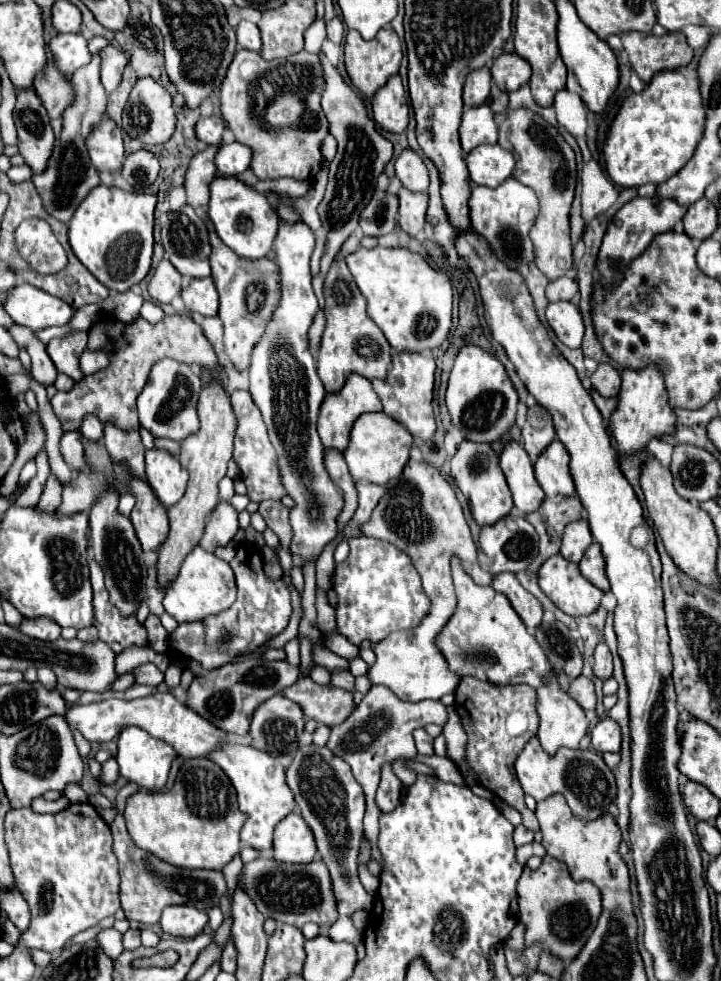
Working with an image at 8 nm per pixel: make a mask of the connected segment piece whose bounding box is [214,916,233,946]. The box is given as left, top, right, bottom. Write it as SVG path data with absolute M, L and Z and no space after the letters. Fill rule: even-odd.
M230 916L225 918L222 925L214 934L214 940L218 945L226 945L228 942L228 937L231 933L231 926L233 923L233 917Z

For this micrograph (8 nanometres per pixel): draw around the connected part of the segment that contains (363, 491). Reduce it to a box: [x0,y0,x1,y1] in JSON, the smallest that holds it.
[344,481,384,539]

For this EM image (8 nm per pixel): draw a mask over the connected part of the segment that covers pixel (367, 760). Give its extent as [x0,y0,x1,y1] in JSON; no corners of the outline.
[328,685,448,867]

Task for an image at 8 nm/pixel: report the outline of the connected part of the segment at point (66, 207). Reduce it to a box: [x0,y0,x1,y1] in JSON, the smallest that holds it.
[32,55,106,223]

